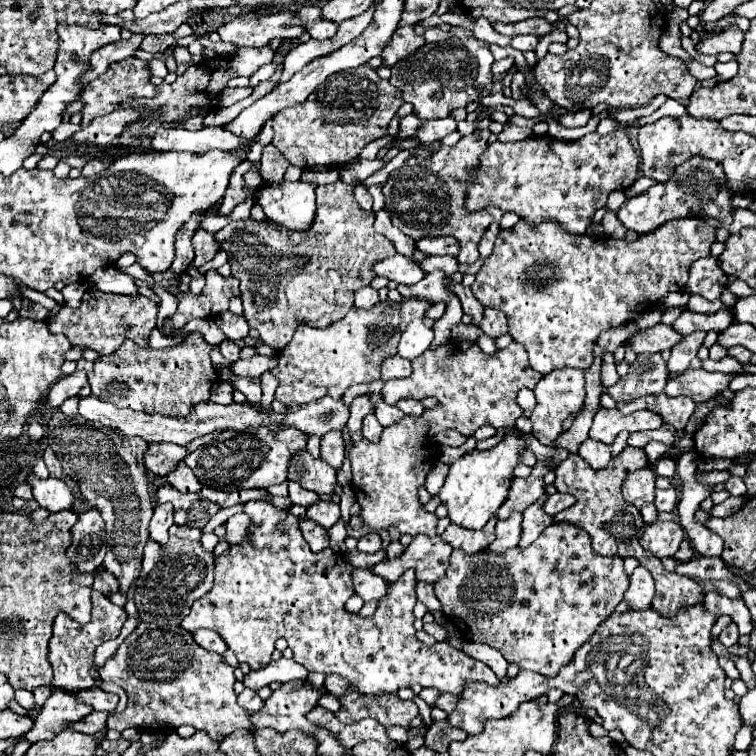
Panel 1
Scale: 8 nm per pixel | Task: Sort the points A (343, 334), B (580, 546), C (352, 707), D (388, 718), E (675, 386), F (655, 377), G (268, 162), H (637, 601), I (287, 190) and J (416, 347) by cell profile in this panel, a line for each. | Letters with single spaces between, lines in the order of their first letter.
A
B
C D
E
F
G
H
I
J

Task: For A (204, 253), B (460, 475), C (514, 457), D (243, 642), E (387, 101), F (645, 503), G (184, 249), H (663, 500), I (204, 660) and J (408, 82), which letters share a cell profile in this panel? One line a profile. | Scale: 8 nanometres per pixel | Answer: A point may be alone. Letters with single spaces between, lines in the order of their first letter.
A
B C
D
E
F
G
H
I
J

